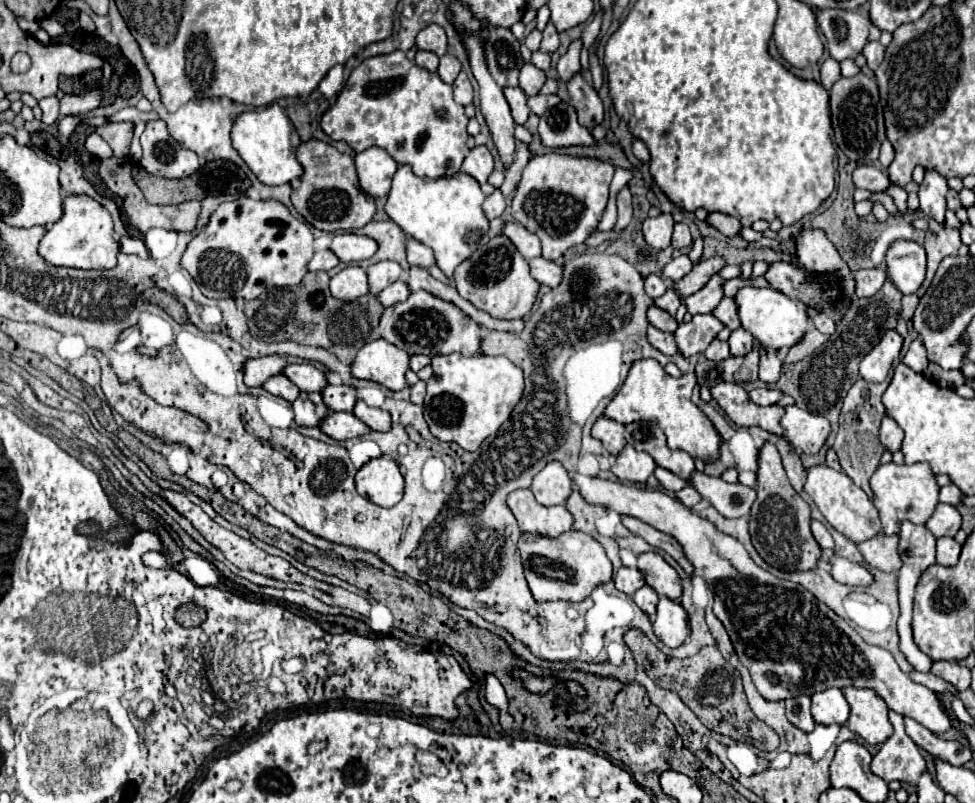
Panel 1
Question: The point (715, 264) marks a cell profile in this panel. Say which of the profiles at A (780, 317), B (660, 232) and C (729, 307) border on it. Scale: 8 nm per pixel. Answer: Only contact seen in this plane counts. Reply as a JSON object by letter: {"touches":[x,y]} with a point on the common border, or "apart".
{"A":"apart","B":"apart","C":"apart"}

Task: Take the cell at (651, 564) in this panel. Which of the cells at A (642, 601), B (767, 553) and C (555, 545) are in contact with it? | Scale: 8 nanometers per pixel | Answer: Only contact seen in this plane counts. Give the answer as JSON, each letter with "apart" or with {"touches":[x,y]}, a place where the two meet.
{"A":{"touches":[652,588]},"B":"apart","C":"apart"}

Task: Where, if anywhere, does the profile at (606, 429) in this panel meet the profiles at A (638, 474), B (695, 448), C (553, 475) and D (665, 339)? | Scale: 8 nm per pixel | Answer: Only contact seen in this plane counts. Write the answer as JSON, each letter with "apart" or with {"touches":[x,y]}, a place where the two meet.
{"A":{"touches":[620,450]},"B":{"touches":[614,420]},"C":"apart","D":"apart"}

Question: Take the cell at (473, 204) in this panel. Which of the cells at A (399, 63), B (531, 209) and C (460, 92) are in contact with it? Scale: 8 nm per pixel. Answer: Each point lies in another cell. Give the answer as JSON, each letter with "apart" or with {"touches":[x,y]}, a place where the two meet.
{"A":{"touches":[424,176]},"B":"apart","C":"apart"}

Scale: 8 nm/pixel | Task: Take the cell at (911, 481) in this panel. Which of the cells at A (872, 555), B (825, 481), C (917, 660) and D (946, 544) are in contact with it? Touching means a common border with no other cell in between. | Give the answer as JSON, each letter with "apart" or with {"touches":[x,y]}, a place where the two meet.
{"A":{"touches":[888,534]},"B":{"touches":[878,514]},"C":{"touches":[911,522]},"D":"apart"}

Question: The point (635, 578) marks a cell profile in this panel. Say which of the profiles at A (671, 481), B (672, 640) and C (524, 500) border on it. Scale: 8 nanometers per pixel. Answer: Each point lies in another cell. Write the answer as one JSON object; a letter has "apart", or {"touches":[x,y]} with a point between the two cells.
{"A":"apart","B":"apart","C":"apart"}

